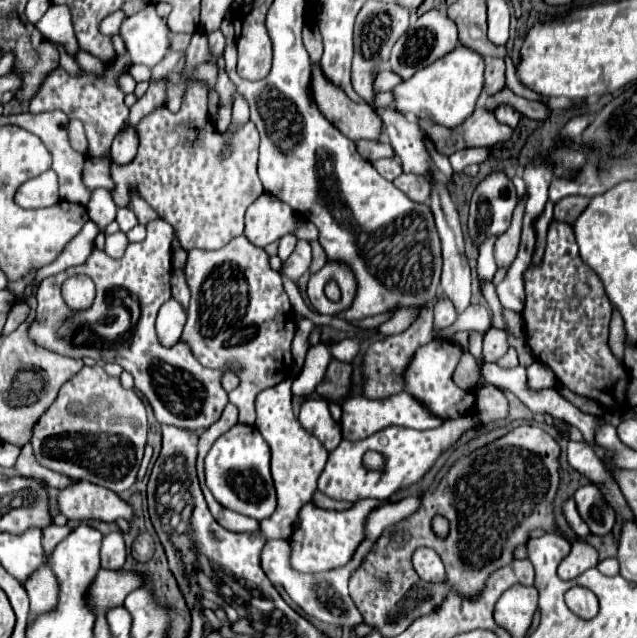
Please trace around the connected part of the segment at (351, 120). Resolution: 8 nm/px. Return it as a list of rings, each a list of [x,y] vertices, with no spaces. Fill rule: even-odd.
[[[313,64],[313,72],[311,72],[311,92],[313,92],[313,100],[317,104],[317,108],[321,110],[321,114],[333,122],[333,126],[337,126],[341,130],[341,134],[345,134],[351,140],[381,140],[381,118],[363,102],[357,104],[353,100],[349,100],[345,96],[343,90],[337,90],[337,86],[333,86],[333,82],[329,82],[323,74],[319,64]]]

